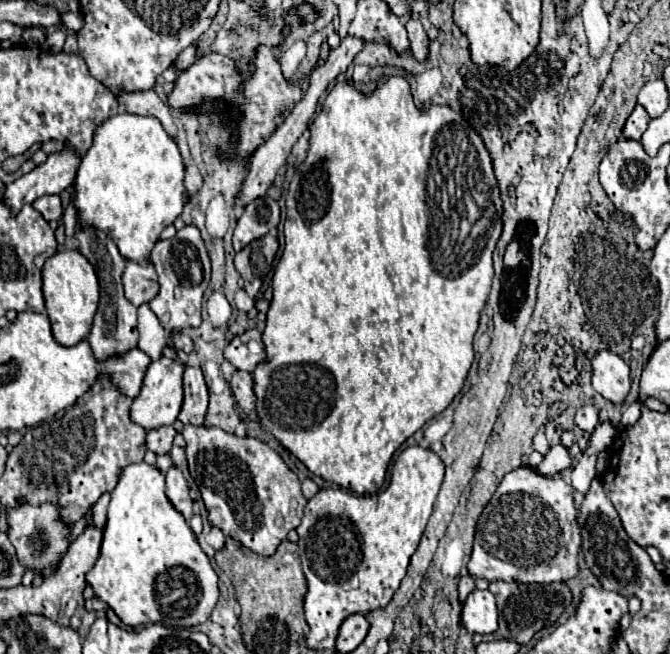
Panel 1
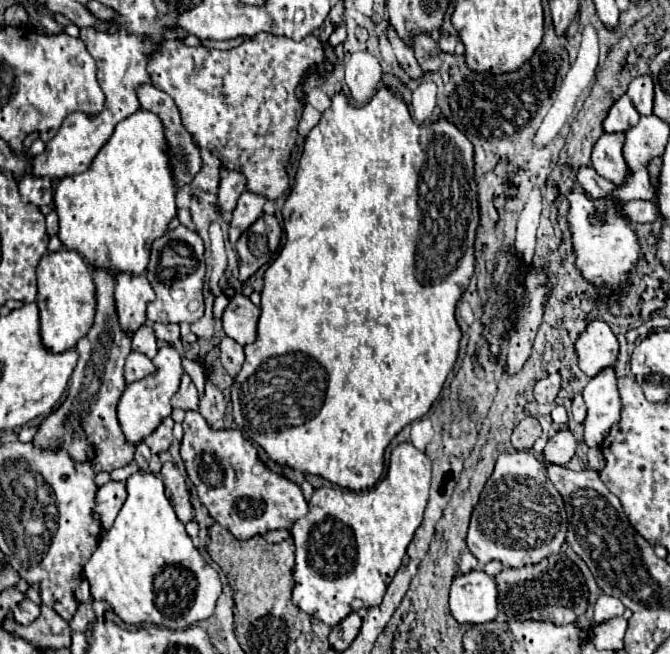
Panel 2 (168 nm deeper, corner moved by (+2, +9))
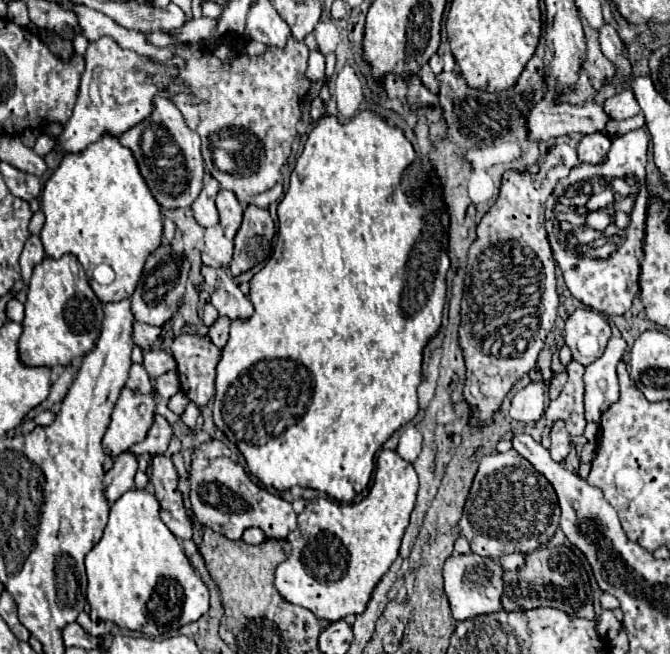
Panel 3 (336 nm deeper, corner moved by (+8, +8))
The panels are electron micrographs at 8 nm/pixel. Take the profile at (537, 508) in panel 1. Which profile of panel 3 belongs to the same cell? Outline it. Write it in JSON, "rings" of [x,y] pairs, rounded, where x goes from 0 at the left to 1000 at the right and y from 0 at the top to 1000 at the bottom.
{"rings":[[[761,687],[716,702],[687,794],[687,812],[699,821],[707,846],[743,855],[773,843],[797,843],[827,818],[833,797],[836,775],[827,745],[779,696],[773,696],[773,690]]]}

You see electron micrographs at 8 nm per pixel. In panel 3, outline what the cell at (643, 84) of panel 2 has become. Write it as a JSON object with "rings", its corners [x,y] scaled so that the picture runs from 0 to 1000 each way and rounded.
{"rings":[[[925,136],[919,145],[907,148],[899,164],[901,164],[904,176],[910,176],[910,182],[916,182],[916,185],[928,185],[928,182],[946,179],[955,173],[955,164],[946,151],[943,136]]]}

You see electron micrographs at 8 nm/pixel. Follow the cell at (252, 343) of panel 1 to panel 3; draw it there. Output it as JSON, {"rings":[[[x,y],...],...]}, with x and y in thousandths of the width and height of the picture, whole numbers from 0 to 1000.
{"rings":[[[301,405],[301,424],[304,424],[304,442],[313,448],[316,466],[325,472],[328,482],[355,488],[355,485],[373,485],[379,479],[376,463],[346,430],[346,420],[337,405],[331,408]]]}

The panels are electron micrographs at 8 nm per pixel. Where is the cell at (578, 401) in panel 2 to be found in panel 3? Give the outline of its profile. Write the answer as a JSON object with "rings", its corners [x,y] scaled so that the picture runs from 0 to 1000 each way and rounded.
{"rings":[[[851,552],[845,558],[848,567],[848,583],[836,601],[833,610],[821,613],[821,619],[812,628],[812,638],[818,644],[839,641],[845,647],[845,656],[851,665],[869,665],[875,653],[875,638],[872,638],[872,558],[863,552]]]}

